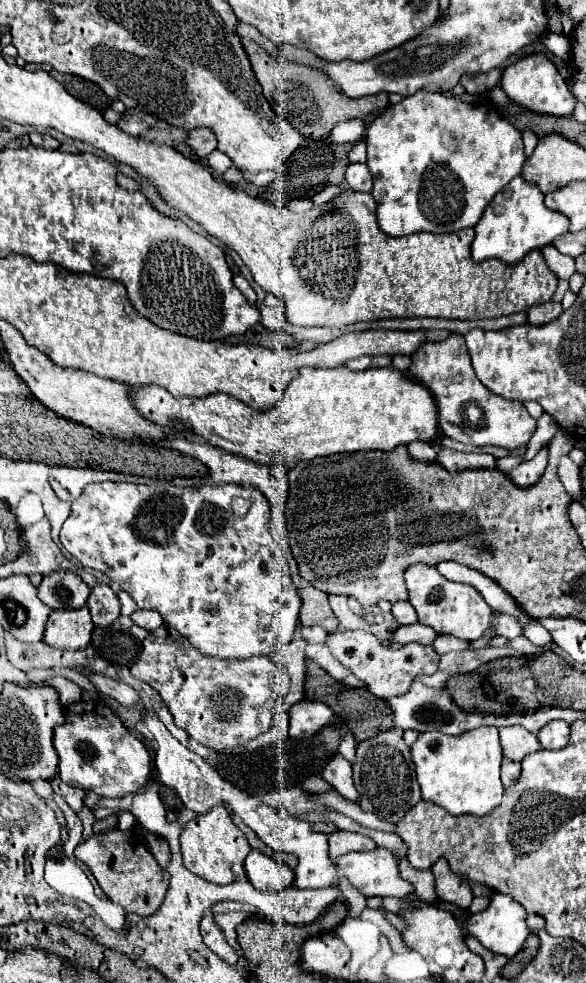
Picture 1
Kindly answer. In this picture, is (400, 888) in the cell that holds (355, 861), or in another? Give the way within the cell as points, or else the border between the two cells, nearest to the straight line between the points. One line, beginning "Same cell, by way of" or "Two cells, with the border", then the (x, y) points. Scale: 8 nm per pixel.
Same cell, by way of (380, 872)

